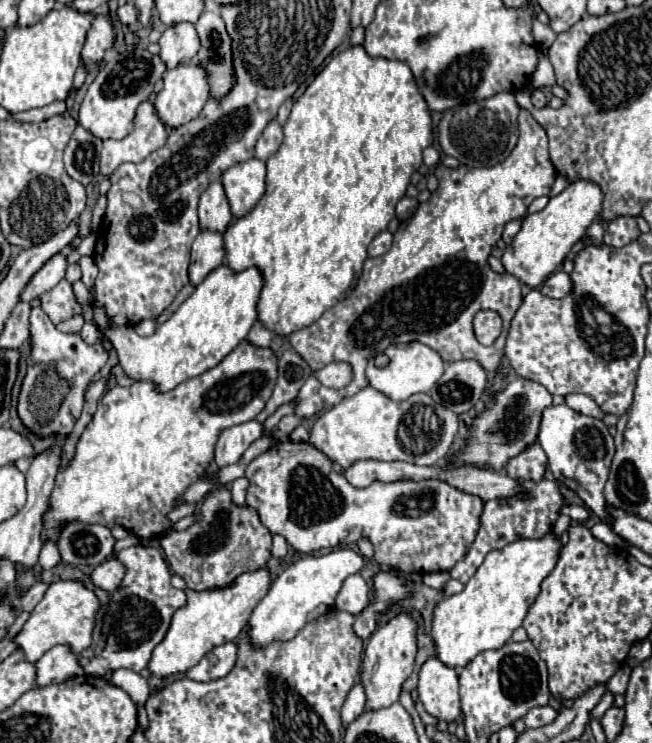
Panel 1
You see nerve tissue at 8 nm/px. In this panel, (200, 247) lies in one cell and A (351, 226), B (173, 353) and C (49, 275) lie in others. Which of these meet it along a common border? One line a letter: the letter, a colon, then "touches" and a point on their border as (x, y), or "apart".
A: touches (224, 248)
B: touches (208, 273)
C: apart

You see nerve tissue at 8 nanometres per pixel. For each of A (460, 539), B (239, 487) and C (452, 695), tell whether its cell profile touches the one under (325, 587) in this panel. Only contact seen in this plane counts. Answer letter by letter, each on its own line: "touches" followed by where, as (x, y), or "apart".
A: touches (334, 548)
B: apart
C: apart

